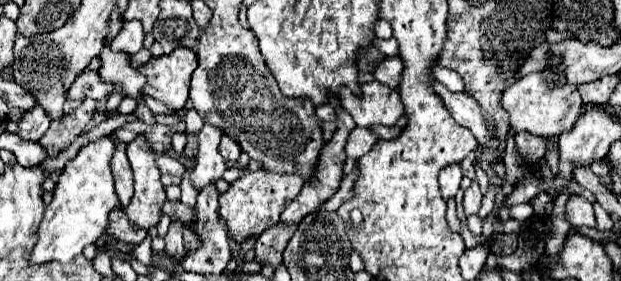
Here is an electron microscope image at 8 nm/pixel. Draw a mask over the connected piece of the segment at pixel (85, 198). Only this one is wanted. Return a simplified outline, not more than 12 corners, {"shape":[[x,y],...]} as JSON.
{"shape":[[104,136],[66,164],[32,264],[70,262],[118,208]]}

